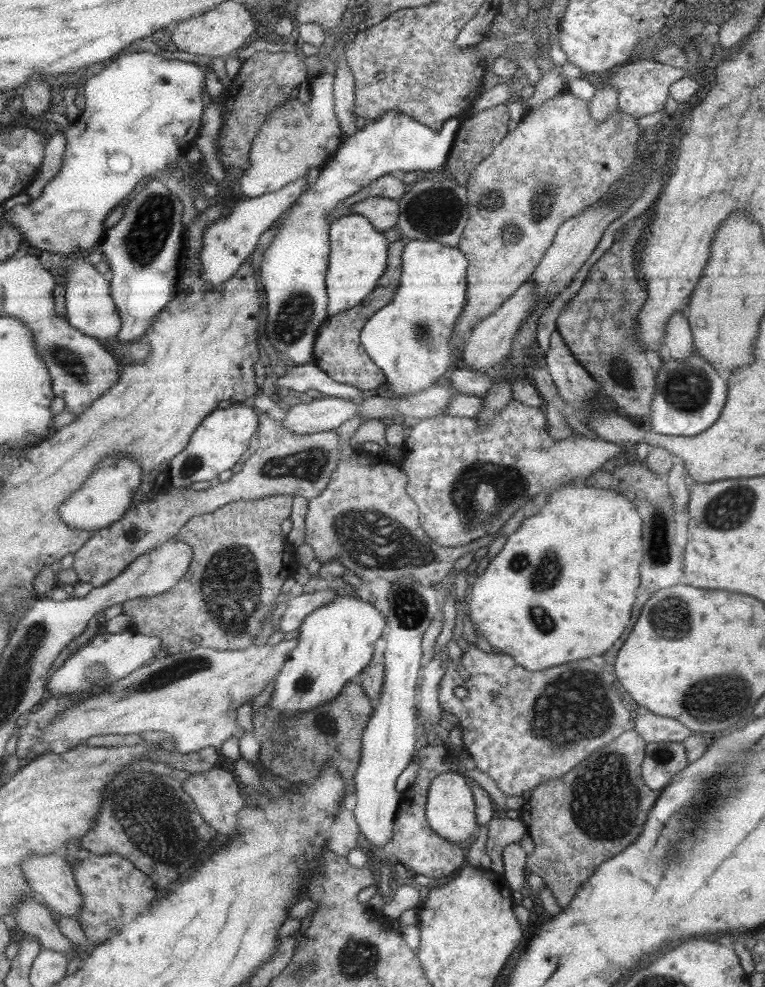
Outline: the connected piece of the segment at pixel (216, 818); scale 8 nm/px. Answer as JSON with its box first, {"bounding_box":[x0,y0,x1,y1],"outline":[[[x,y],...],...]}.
{"bounding_box":[182,766,245,837],"outline":[[[219,766],[202,772],[192,774],[188,780],[182,784],[184,792],[193,801],[196,811],[208,826],[224,837],[232,836],[234,832],[238,833],[238,815],[240,810],[245,807],[245,794],[242,792],[242,786],[238,782],[236,775],[222,770]]]}

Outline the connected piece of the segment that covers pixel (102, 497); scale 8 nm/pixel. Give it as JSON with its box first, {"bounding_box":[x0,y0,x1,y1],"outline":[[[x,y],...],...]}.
{"bounding_box":[60,454,142,532],"outline":[[[112,454],[100,462],[100,466],[86,478],[86,482],[72,494],[60,508],[60,520],[75,530],[96,532],[106,528],[118,520],[132,506],[132,498],[142,482],[142,466],[134,458],[126,458],[122,454]]]}

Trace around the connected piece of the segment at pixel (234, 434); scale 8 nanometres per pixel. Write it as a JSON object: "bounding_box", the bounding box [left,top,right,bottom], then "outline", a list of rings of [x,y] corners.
{"bounding_box":[167,403,258,487],"outline":[[[234,403],[229,408],[214,409],[196,427],[190,441],[169,464],[167,477],[171,487],[189,487],[194,482],[215,482],[221,472],[232,469],[246,455],[254,433],[258,431],[258,412],[251,403]]]}

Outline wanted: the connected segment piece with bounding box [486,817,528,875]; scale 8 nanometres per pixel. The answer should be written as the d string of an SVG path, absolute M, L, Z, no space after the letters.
M494 818L488 824L486 850L492 861L490 870L503 874L502 851L510 843L518 843L527 836L526 825L520 818Z

